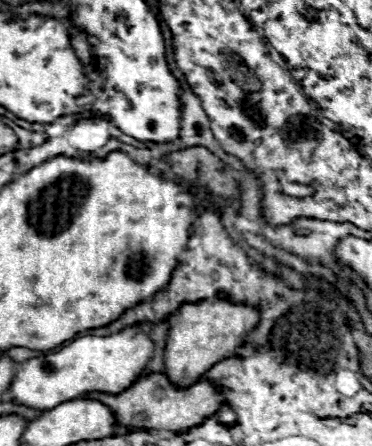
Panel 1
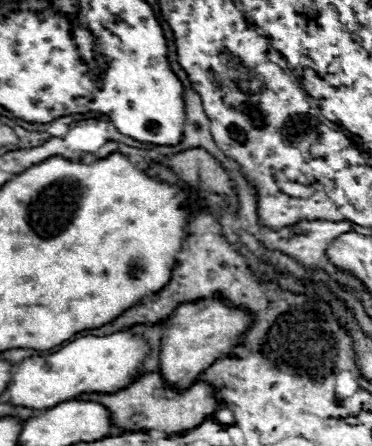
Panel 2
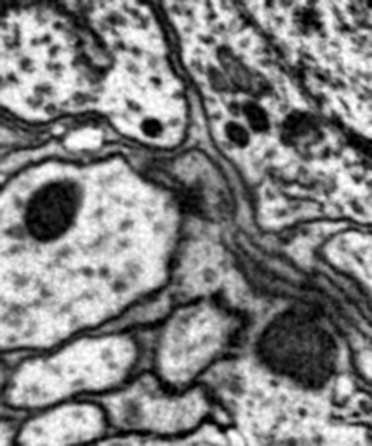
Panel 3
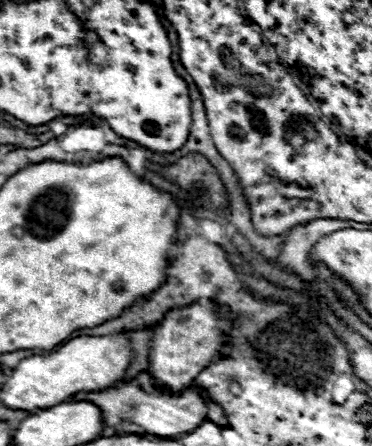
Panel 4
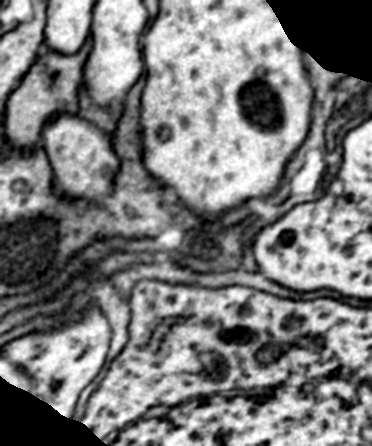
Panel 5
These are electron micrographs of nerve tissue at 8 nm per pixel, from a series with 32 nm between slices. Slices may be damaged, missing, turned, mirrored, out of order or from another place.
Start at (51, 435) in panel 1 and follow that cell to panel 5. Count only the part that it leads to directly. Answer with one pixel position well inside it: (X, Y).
(68, 8)

